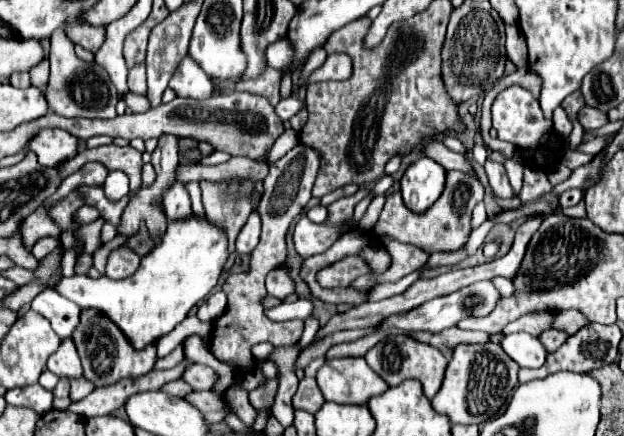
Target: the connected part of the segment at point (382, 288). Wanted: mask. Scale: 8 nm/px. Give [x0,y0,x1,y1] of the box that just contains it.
[368,268,424,302]

